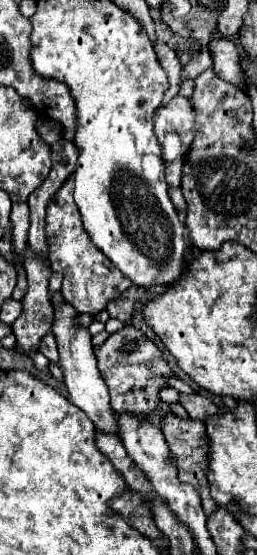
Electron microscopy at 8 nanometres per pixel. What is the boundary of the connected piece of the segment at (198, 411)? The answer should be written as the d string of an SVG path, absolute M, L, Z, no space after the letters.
M194 394L194 396L180 396L182 400L182 406L188 410L190 418L194 420L200 420L200 422L206 422L208 418L216 416L218 414L218 408L212 400L208 400L206 396L200 396L200 394Z

